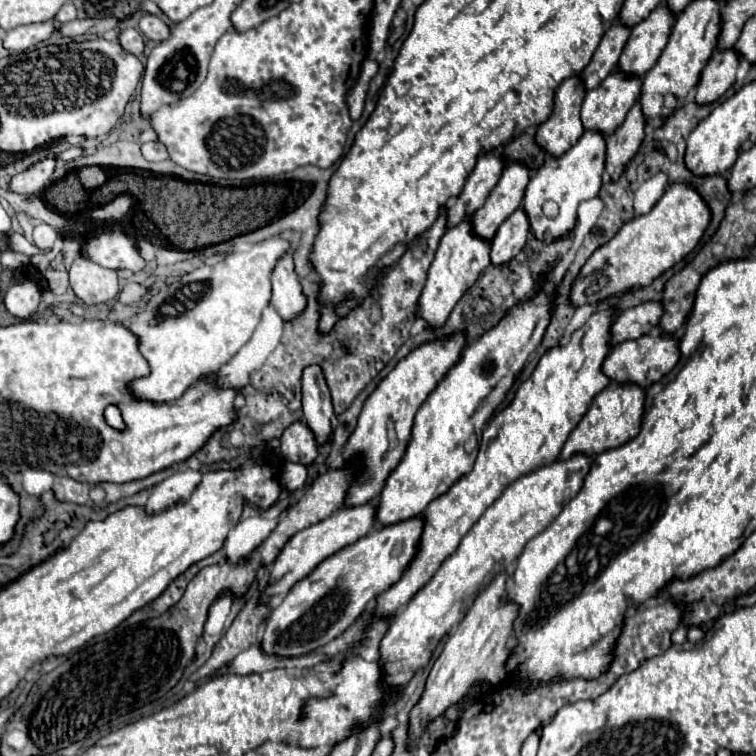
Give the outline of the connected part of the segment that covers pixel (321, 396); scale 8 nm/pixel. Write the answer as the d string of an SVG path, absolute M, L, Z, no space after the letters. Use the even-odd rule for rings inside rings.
M311 365L303 371L303 413L305 423L315 435L317 445L325 445L331 437L333 405L321 367Z

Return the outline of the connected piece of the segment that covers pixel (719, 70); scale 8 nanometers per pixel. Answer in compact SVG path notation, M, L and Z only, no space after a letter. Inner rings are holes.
M733 49L727 51L715 51L701 71L695 103L707 105L717 101L733 83L735 83L735 71L739 67L739 55Z

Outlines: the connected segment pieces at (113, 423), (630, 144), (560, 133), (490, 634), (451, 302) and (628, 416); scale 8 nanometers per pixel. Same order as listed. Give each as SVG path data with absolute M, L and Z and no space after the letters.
M107 405L105 411L103 411L103 415L105 415L105 421L107 421L109 427L113 427L117 431L123 431L125 429L125 423L121 419L121 411L119 411L117 405Z
M635 103L627 113L623 125L617 127L613 135L605 137L605 145L607 145L605 171L611 177L611 181L617 181L623 175L625 165L637 153L643 137L645 137L645 119L639 103Z
M577 75L565 79L555 89L553 113L543 125L539 125L535 133L535 143L551 157L563 155L563 151L567 151L567 147L573 147L579 141L579 135L583 135L585 129L579 117L583 97L585 87Z
M501 573L483 593L479 593L465 619L447 637L441 655L429 671L421 699L409 711L407 751L413 751L417 747L417 741L425 733L425 727L437 717L443 717L449 707L457 705L475 683L501 683L505 679L505 661L509 655L507 639L511 635L511 625L517 615L517 607L505 601L505 579L507 573Z
M463 219L457 227L447 229L439 243L439 251L435 253L435 259L429 267L427 283L423 287L423 293L417 301L417 317L421 317L427 327L441 327L447 319L457 301L473 287L473 283L479 279L479 275L491 265L489 259L489 241L479 239L471 233L471 219Z
M611 383L609 387L605 387L599 395L595 395L587 413L583 415L575 431L571 431L571 435L567 437L559 459L569 459L577 453L583 453L589 457L613 447L621 447L623 443L631 441L639 433L639 423L643 415L643 399L645 399L643 389L639 389L633 383L625 383L625 385Z

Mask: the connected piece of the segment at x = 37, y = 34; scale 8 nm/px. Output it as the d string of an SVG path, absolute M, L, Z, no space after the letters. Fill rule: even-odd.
M51 19L51 21L43 21L43 23L21 25L21 27L7 31L3 45L13 53L23 53L53 35L57 35L57 23Z

